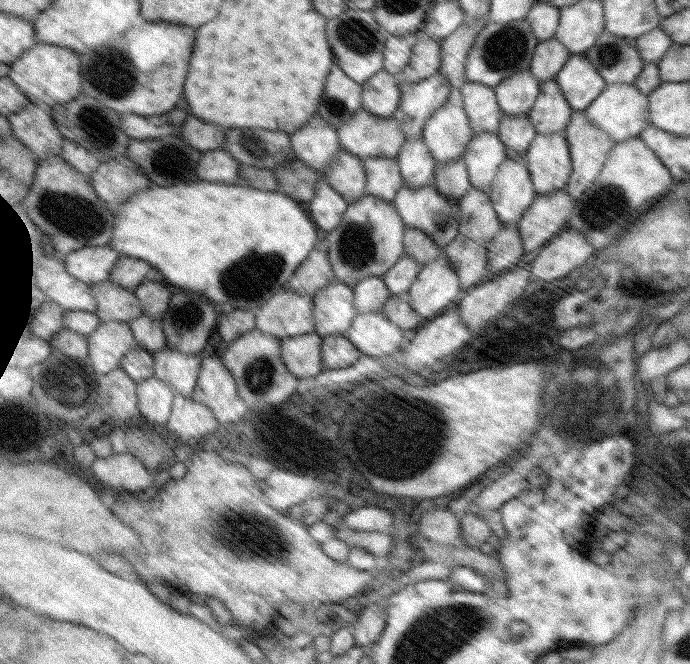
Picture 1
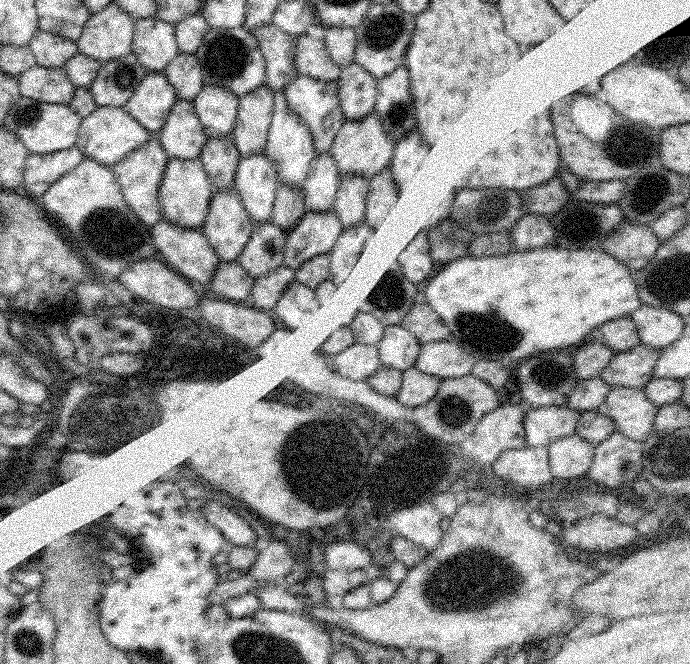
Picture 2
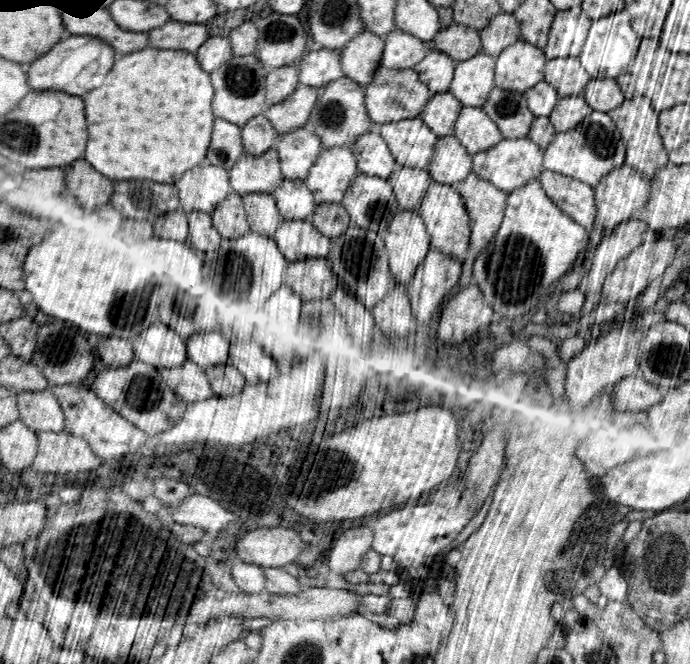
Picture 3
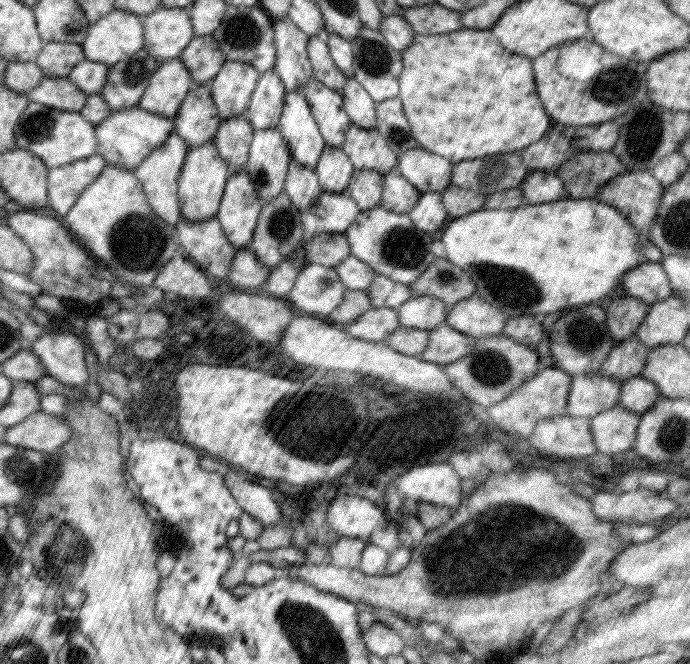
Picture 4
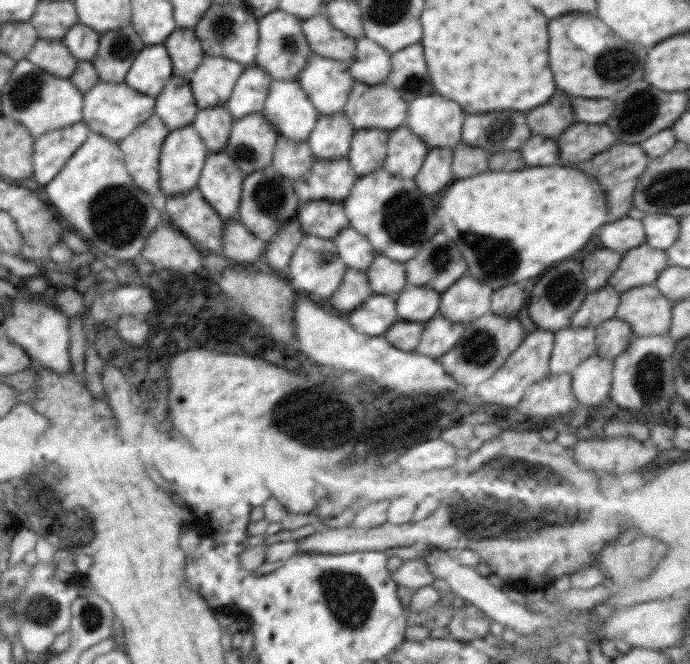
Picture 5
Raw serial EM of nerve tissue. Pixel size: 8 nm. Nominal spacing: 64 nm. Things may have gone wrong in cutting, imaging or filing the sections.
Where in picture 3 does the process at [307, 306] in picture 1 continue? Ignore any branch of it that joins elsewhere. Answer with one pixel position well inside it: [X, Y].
[161, 347]

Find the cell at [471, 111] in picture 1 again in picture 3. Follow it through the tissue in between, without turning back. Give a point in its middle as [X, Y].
[374, 159]

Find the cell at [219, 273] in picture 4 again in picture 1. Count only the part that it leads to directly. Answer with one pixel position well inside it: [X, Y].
[547, 212]

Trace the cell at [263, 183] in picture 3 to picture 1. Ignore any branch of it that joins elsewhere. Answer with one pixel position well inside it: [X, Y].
[366, 134]

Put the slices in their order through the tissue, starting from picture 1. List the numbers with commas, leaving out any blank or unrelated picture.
1, 2, 4, 5, 3

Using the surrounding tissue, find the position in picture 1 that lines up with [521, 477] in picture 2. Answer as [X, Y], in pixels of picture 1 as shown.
[192, 431]

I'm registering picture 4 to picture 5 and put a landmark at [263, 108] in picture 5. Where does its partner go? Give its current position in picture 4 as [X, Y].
[278, 127]

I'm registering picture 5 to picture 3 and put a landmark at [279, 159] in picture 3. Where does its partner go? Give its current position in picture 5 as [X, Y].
[346, 95]

